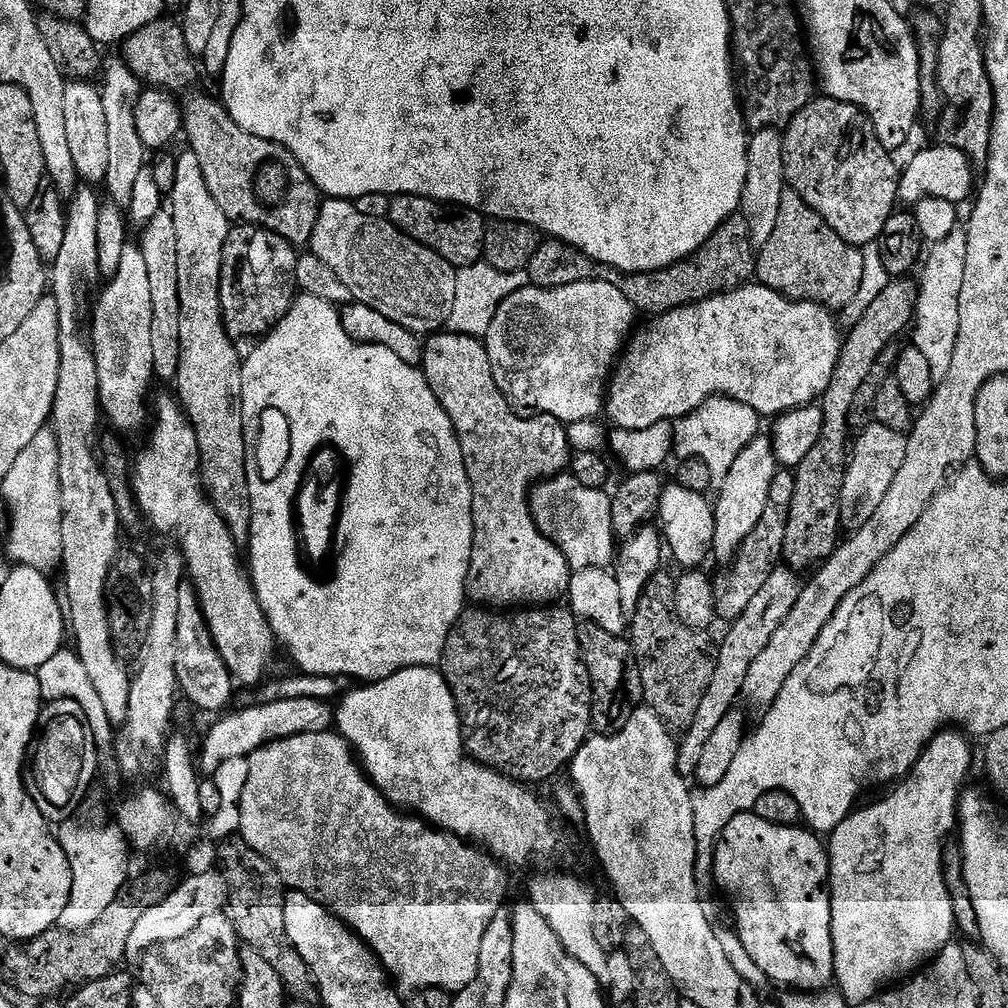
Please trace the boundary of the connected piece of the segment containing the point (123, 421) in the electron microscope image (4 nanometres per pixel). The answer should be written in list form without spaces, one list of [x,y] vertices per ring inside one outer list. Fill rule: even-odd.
[[[129,242],[122,250],[122,262],[105,284],[108,285],[101,290],[92,312],[90,335],[92,356],[98,370],[100,406],[107,423],[109,420],[117,433],[140,432],[144,423],[146,428],[150,420],[148,387],[154,384],[156,371],[150,335],[154,326],[154,302],[150,302],[150,274],[139,243]]]

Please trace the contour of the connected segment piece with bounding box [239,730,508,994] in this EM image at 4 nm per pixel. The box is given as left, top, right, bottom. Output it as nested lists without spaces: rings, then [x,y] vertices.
[[[335,731],[307,732],[287,736],[284,740],[271,740],[247,757],[247,762],[246,786],[242,790],[240,803],[239,835],[251,848],[258,850],[262,858],[270,861],[285,889],[314,898],[314,902],[318,902],[326,911],[347,924],[379,958],[380,965],[388,973],[391,983],[401,993],[411,994],[424,988],[440,988],[444,992],[455,994],[470,986],[470,982],[474,982],[474,974],[478,968],[478,950],[482,946],[482,934],[486,932],[486,926],[490,926],[490,922],[502,910],[503,904],[500,903],[508,892],[508,880],[503,872],[505,869],[483,847],[473,846],[461,837],[453,836],[451,832],[441,832],[440,829],[432,827],[415,815],[405,814],[393,808],[384,799],[384,793],[379,792],[375,784],[364,775],[351,747],[344,743],[343,736]]]

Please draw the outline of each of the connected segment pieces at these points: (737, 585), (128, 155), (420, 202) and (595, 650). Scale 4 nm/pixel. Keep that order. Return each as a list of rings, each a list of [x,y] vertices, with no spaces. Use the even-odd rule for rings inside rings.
[[[777,471],[774,482],[770,482],[770,498],[766,498],[766,511],[758,521],[758,526],[750,530],[746,542],[736,551],[730,566],[719,577],[715,577],[712,589],[716,599],[716,615],[721,621],[731,622],[737,620],[750,606],[754,594],[762,590],[766,578],[781,563],[784,555],[784,543],[786,542],[786,522],[790,522],[790,501],[794,498],[794,475],[791,471]]]
[[[116,58],[112,65],[105,67],[102,72],[102,81],[99,85],[100,97],[102,98],[102,107],[106,113],[106,130],[108,132],[108,150],[110,153],[110,166],[106,168],[106,187],[113,201],[126,202],[130,198],[130,194],[134,190],[134,181],[138,178],[138,174],[142,174],[142,170],[146,166],[146,149],[142,138],[138,138],[138,126],[134,124],[134,110],[138,106],[138,100],[142,91],[142,82],[132,73],[123,59]]]
[[[393,196],[389,202],[387,220],[398,230],[402,230],[402,234],[414,238],[414,242],[433,248],[457,269],[481,263],[486,220],[481,213],[473,212],[471,208],[441,204],[425,196]]]
[[[580,620],[576,633],[580,656],[592,679],[592,727],[604,734],[622,730],[633,711],[627,706],[628,700],[635,696],[637,699],[641,695],[640,668],[636,664],[636,653],[624,636],[610,634],[610,630],[602,630],[602,626],[589,620]]]

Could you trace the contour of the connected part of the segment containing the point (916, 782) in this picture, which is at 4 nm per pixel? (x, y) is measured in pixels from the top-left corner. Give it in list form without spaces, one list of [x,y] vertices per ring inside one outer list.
[[[941,730],[924,747],[920,761],[912,767],[911,772],[903,777],[891,789],[885,800],[872,804],[869,808],[857,807],[852,815],[846,817],[843,822],[830,833],[827,841],[828,849],[828,875],[830,877],[830,895],[832,897],[832,949],[834,950],[834,984],[838,991],[848,1000],[849,1005],[863,1006],[867,1000],[873,1000],[880,995],[885,986],[895,985],[905,978],[911,977],[917,970],[923,969],[947,944],[953,943],[956,923],[954,922],[954,906],[950,906],[950,894],[946,890],[942,862],[948,835],[953,835],[958,824],[958,809],[960,798],[965,791],[964,779],[972,768],[972,748],[969,737],[960,730]]]

